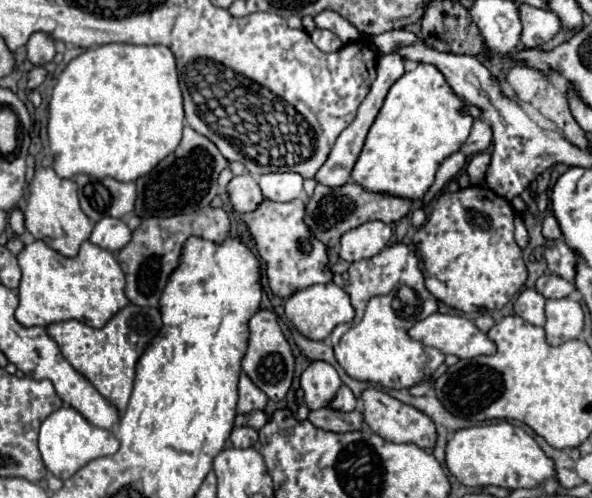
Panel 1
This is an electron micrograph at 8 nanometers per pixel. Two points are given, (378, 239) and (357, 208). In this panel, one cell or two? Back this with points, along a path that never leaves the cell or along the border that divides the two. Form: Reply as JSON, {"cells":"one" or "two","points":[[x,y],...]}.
{"cells":"two","points":[[340,244],[341,238],[348,231],[360,227],[360,225],[368,221],[378,220],[388,225],[393,225]]}

